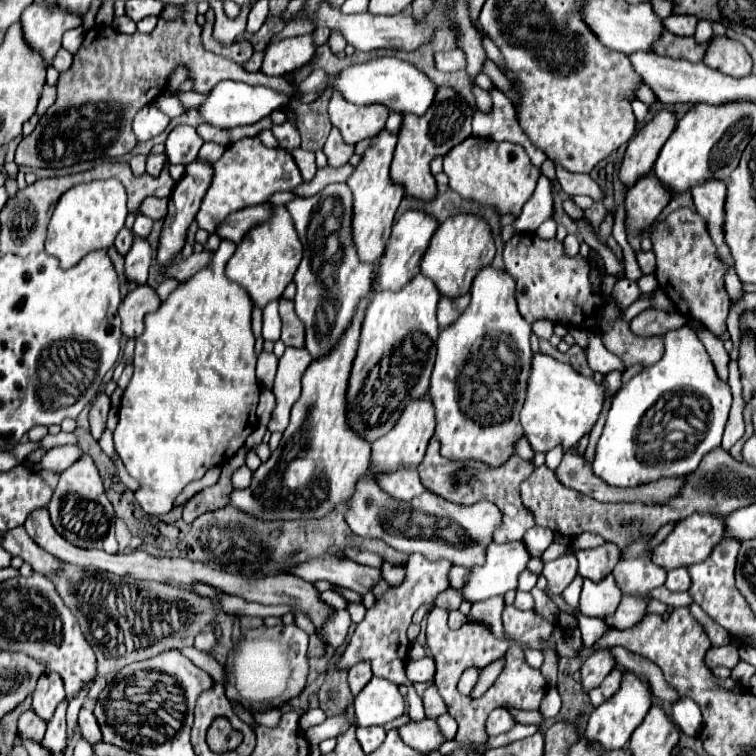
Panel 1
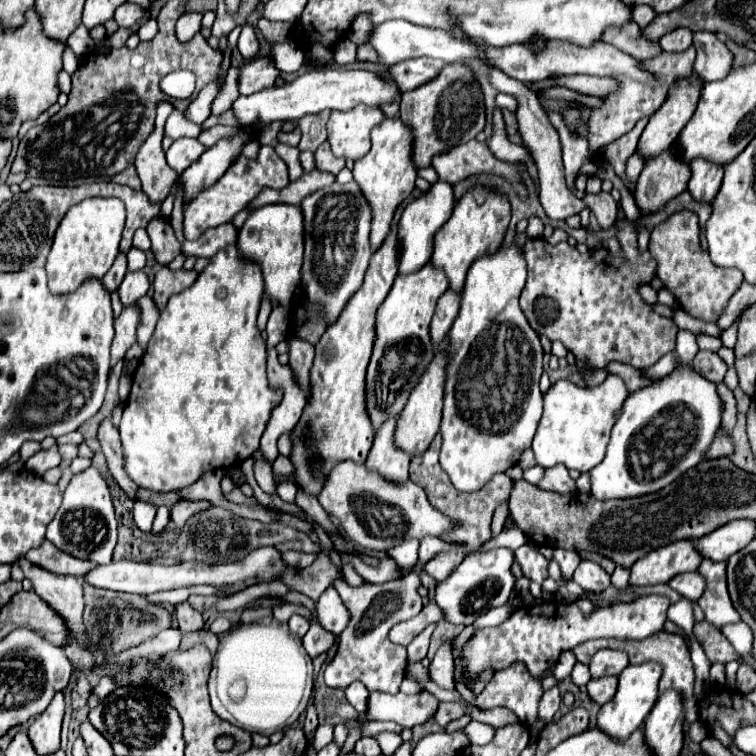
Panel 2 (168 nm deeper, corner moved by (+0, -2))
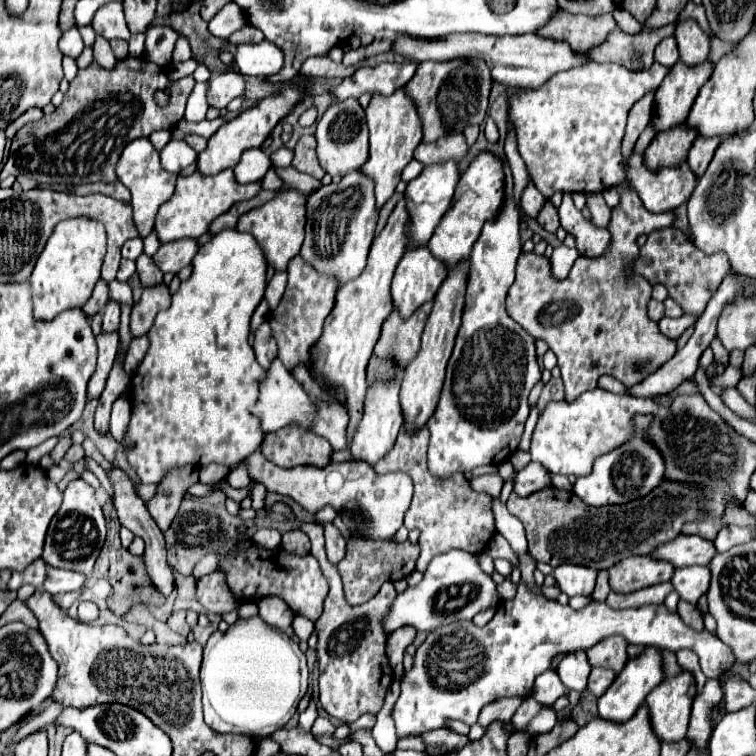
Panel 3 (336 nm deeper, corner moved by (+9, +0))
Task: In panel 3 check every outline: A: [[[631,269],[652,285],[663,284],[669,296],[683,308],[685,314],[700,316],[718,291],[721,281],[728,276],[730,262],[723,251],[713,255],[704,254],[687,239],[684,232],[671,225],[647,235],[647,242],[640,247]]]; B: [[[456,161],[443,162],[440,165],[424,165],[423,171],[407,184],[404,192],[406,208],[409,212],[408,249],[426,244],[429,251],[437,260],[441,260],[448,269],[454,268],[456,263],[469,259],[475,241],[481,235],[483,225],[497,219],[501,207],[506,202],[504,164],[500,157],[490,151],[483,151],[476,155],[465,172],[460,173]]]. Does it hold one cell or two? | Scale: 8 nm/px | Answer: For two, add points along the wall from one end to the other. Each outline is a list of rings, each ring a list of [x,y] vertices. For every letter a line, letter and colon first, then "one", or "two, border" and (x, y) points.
A: one
B: two, border (461, 173), (454, 187), (450, 205), (438, 221), (427, 244)

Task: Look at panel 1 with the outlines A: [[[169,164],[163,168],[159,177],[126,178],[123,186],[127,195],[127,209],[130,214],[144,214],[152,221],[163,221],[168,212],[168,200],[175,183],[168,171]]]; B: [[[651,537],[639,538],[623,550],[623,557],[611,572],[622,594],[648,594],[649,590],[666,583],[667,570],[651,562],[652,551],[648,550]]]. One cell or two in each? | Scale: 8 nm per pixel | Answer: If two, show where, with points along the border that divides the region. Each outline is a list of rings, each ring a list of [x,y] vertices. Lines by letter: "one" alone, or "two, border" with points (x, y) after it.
A: two, border (168, 198), (149, 196), (139, 206), (139, 212)
B: one

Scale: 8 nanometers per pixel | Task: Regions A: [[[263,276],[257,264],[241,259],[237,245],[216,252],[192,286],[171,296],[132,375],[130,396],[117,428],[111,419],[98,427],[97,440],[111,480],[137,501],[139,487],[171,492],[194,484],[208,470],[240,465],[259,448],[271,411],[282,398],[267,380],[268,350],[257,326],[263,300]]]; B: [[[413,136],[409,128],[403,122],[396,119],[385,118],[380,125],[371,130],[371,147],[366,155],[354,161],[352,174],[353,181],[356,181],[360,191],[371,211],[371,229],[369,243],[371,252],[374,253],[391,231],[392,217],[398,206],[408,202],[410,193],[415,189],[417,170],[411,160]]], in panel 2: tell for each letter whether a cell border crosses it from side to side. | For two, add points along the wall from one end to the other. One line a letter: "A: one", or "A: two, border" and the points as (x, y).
A: two, border (119, 427), (118, 435), (122, 454), (122, 469), (138, 487)
B: one

